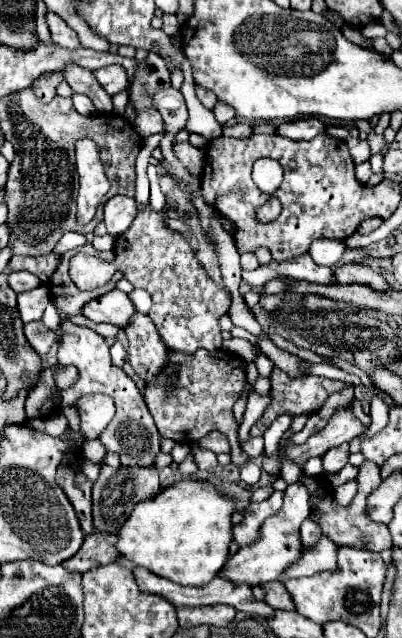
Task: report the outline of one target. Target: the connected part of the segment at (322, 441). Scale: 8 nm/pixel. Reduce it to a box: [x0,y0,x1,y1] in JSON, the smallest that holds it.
[283,406,367,472]

